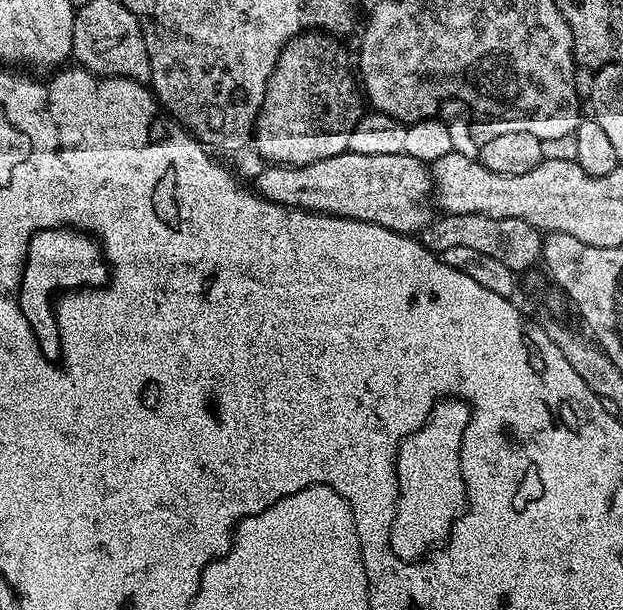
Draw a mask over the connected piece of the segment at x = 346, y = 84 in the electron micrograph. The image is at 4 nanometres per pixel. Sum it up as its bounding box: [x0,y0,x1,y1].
[254,29,362,165]

